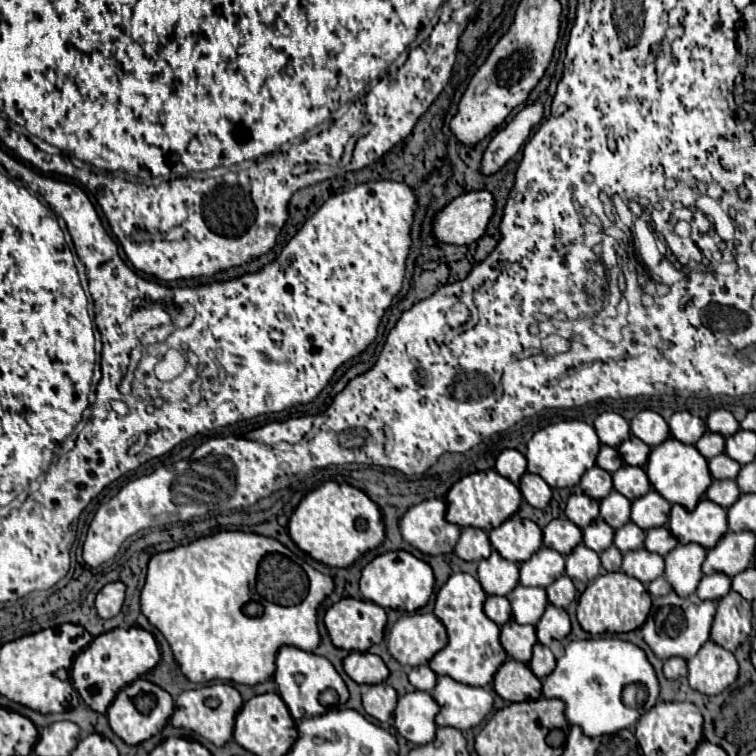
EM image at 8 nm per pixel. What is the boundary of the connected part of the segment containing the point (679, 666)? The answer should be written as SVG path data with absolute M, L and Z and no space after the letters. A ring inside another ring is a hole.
M668 659L664 663L664 675L666 679L678 679L678 677L686 677L686 661L684 659Z

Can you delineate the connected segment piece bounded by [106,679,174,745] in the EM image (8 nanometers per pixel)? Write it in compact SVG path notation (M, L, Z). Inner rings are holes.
M136 679L134 683L128 683L128 685L118 693L118 697L114 699L114 703L108 707L108 713L106 713L106 715L108 715L108 723L110 723L112 731L114 731L124 743L138 745L138 743L150 739L152 735L156 735L156 733L168 723L172 711L174 711L174 701L172 701L170 693L166 693L164 689L156 687L154 683L150 683L150 681L146 681L146 679ZM142 693L154 693L154 697L156 697L154 709L152 709L150 713L146 713L146 715L140 713L140 711L136 709L136 705L134 705L134 697L138 697L138 695L142 695Z

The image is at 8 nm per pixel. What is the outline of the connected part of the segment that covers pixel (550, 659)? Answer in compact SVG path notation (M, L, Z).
M536 645L534 647L534 655L530 659L530 669L534 671L534 675L538 679L544 679L546 675L550 675L550 671L554 671L556 667L556 659L552 655L552 651L546 645Z

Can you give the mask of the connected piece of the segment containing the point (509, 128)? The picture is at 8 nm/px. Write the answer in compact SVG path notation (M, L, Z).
M536 99L532 105L526 105L522 111L518 111L514 115L514 119L510 123L506 123L504 129L500 129L490 139L490 143L482 155L482 163L480 163L482 175L490 177L496 171L500 171L526 143L526 139L530 137L532 129L538 125L542 115L544 115L542 99Z

